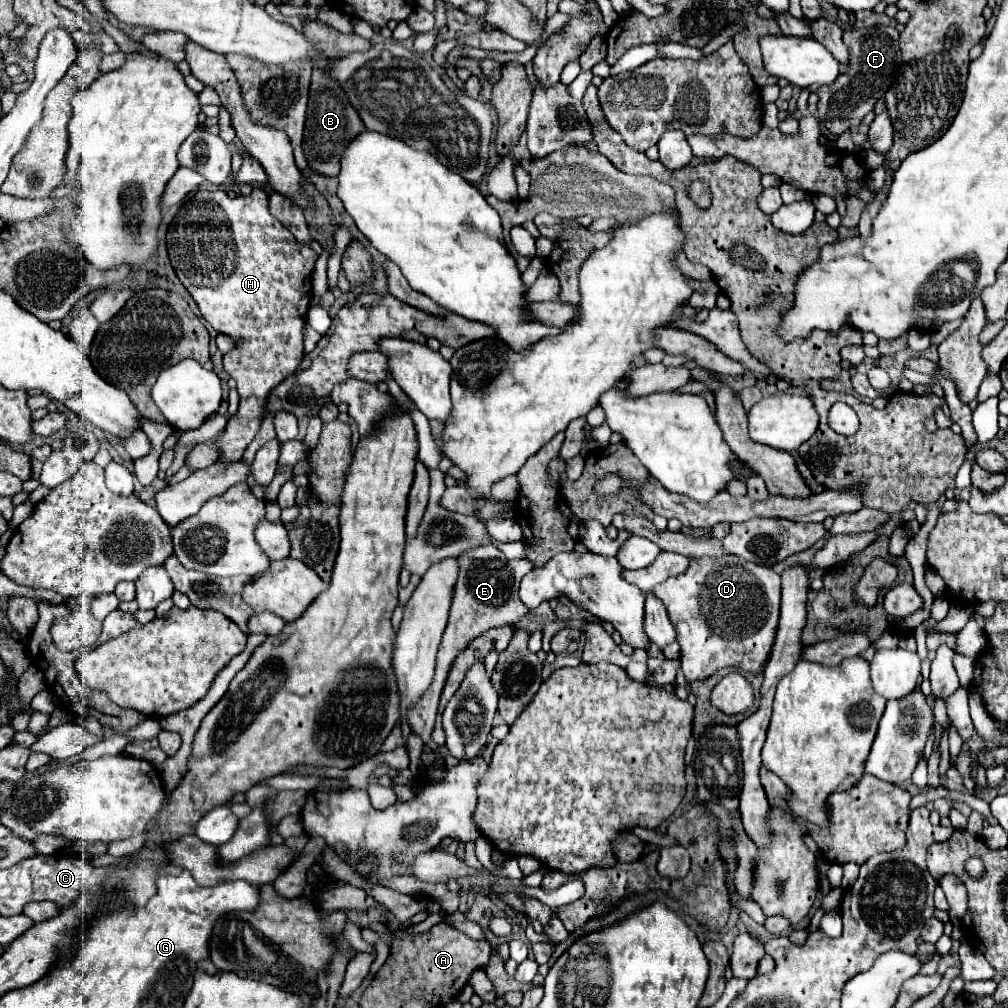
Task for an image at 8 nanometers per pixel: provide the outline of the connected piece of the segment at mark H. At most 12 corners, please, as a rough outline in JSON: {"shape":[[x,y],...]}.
{"shape":[[196,192],[172,266],[216,332],[242,460],[268,392],[304,358],[318,256],[268,194]]}

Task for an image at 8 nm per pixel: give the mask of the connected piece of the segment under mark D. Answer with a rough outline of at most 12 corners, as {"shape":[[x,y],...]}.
{"shape":[[692,558],[653,592],[686,682],[764,668],[780,576]]}

